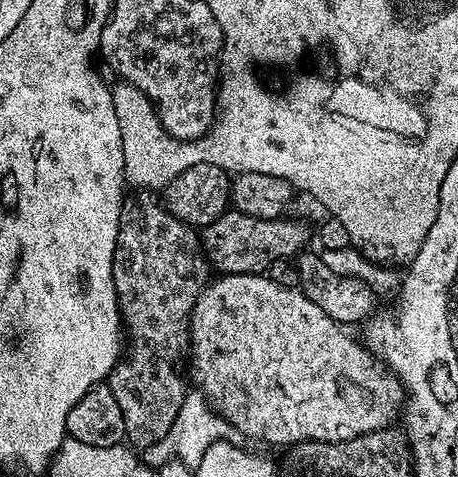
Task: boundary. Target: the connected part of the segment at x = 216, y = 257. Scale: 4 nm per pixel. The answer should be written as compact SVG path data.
M233 209L219 216L214 223L207 225L201 232L201 244L209 260L209 264L219 274L263 274L278 260L289 260L297 256L304 246L310 233L306 226L290 219L291 217L274 220L258 219L254 216L242 215Z

